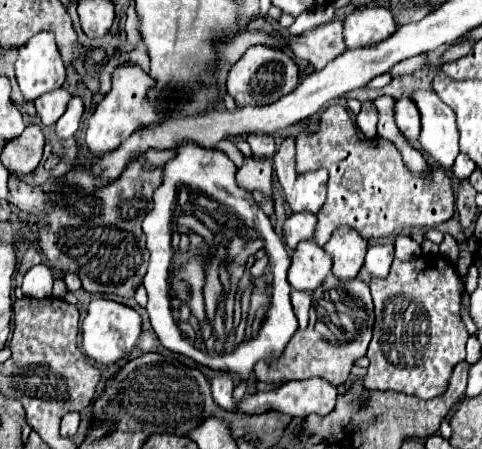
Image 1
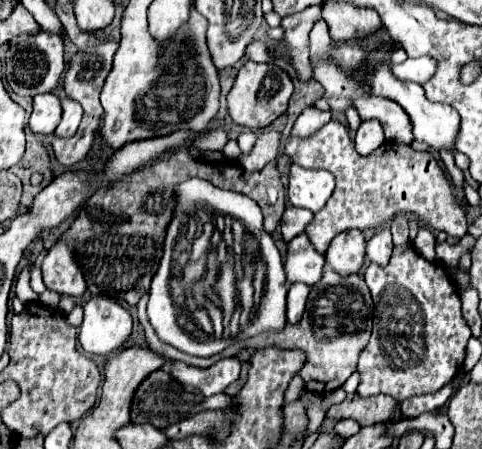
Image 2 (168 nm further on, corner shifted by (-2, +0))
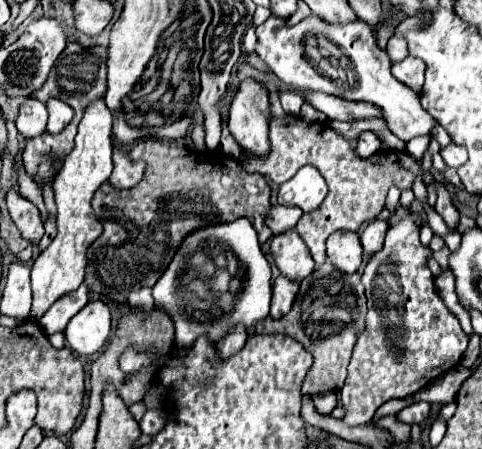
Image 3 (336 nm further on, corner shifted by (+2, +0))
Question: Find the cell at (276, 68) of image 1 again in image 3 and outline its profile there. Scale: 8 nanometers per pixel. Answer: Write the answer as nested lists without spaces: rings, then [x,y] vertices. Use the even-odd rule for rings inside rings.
[[[244,78],[230,104],[228,128],[246,154],[264,156],[268,150],[268,124],[272,106],[268,90],[254,78]]]

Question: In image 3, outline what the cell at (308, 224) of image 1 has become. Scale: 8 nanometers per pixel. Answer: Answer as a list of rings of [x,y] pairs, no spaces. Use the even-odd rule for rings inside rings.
[[[278,204],[278,206],[274,206],[270,210],[270,216],[266,218],[266,224],[270,226],[270,230],[274,234],[282,234],[282,232],[292,230],[298,224],[300,216],[302,216],[300,208],[296,208],[296,206],[280,206]]]

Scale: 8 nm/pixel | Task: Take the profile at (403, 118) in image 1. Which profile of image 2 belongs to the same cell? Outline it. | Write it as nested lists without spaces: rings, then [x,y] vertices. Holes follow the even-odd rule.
[[[356,98],[352,100],[352,106],[356,108],[360,120],[376,118],[386,134],[386,140],[396,144],[410,144],[414,140],[412,136],[412,124],[406,116],[406,112],[392,100],[386,98]]]

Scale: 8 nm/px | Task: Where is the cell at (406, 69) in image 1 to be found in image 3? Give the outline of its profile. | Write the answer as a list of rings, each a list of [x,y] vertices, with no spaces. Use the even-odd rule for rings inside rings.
[[[392,36],[388,40],[388,56],[392,62],[400,62],[408,56],[408,48],[406,48],[406,40],[402,40],[400,36]]]

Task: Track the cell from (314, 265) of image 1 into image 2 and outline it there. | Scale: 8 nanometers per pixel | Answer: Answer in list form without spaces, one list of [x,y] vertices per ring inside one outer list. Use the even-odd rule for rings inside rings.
[[[298,234],[294,240],[288,242],[284,268],[286,268],[286,280],[290,284],[304,282],[308,286],[314,286],[322,278],[324,256],[316,252],[306,234]]]

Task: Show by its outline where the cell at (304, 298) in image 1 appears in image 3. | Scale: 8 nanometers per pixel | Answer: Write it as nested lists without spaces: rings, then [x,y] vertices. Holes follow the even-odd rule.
[[[278,276],[274,280],[274,294],[272,294],[272,308],[270,308],[270,316],[274,320],[280,320],[282,316],[286,316],[286,312],[290,312],[294,298],[298,294],[298,282],[290,280],[286,276]]]

